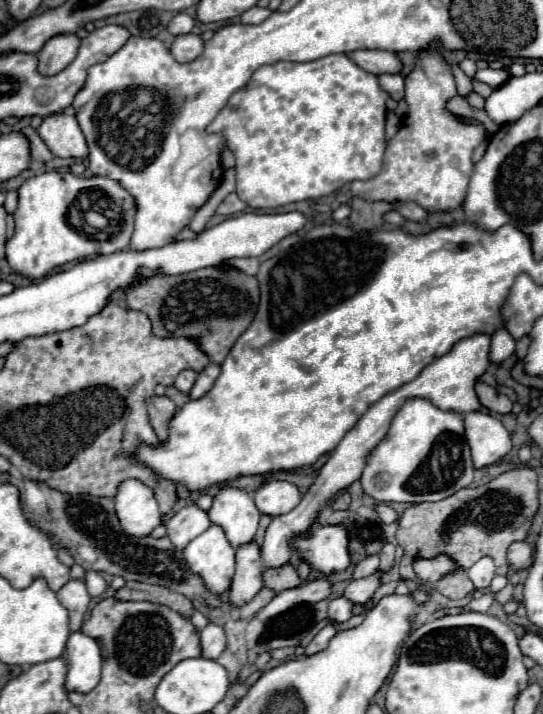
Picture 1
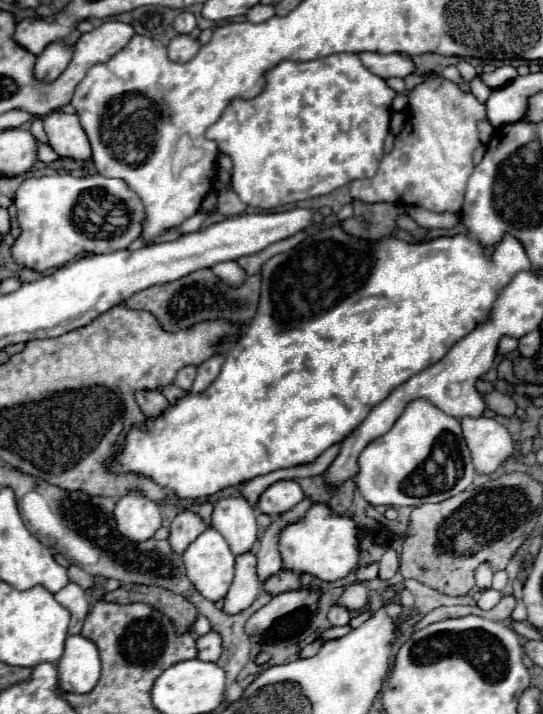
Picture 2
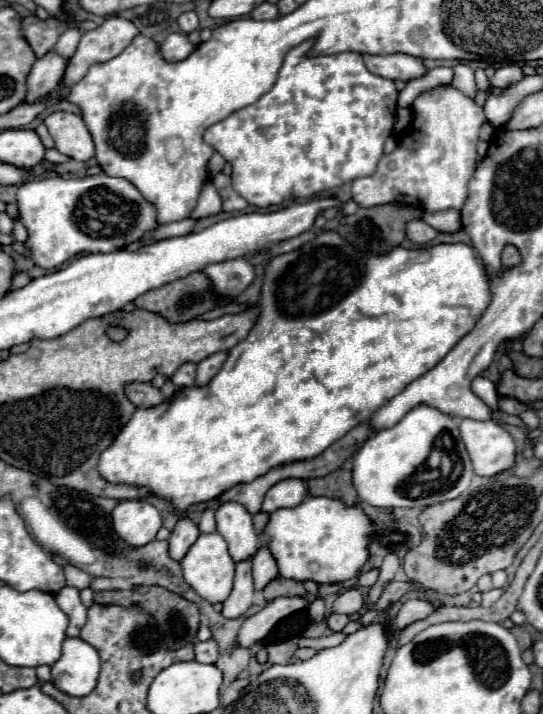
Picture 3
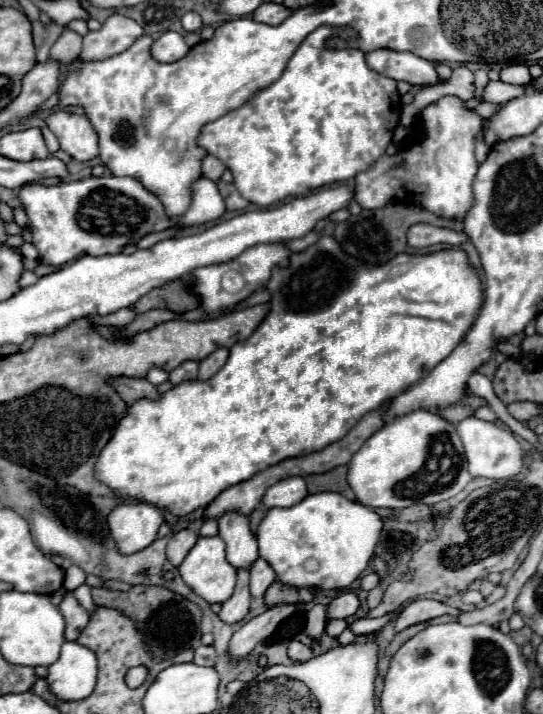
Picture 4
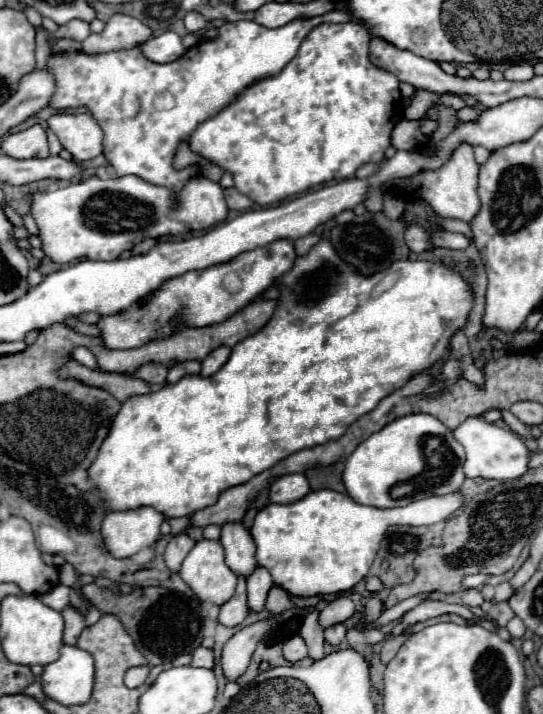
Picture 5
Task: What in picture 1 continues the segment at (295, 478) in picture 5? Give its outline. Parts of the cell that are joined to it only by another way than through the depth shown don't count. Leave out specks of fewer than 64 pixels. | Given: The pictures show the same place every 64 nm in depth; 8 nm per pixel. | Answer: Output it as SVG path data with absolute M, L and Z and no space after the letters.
M270 480L254 492L256 508L268 516L286 514L300 500L302 500L302 494L300 494L298 486L292 482L286 482L286 480Z

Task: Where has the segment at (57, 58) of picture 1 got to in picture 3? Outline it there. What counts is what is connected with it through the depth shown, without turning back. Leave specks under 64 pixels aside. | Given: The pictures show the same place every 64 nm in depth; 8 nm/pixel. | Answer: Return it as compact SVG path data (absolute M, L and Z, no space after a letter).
M52 50L44 58L38 58L28 74L24 102L32 104L48 96L58 86L60 78L64 76L64 70L66 70L66 60Z

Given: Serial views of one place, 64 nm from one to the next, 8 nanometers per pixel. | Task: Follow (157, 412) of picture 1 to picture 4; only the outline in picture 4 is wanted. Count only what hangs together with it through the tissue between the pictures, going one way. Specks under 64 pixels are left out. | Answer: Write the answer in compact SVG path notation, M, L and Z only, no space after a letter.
M114 376L108 378L108 382L114 386L118 396L126 402L132 404L140 398L158 398L156 388L146 380L146 378L126 378L126 376Z

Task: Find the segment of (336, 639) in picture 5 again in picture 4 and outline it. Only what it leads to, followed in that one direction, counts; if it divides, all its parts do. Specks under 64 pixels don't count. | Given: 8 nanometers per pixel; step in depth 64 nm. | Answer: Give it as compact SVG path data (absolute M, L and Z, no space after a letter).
M328 620L328 624L326 624L326 634L328 634L330 638L338 638L346 628L348 628L346 620Z

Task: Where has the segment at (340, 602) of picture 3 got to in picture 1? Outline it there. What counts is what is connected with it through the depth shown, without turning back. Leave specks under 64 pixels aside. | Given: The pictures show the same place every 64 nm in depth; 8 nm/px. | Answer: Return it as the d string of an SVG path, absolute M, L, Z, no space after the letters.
M376 572L374 576L352 580L348 584L348 588L344 590L344 598L350 600L352 604L366 604L372 598L374 590L380 586L380 576L382 576L382 572Z

